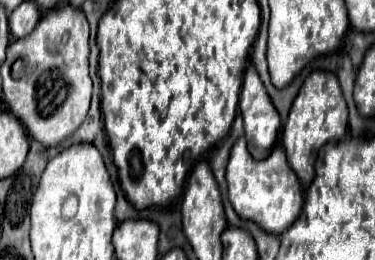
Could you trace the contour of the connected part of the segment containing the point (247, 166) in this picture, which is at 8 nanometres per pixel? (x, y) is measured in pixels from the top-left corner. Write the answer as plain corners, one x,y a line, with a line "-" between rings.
239,138
227,164
227,184
229,202
235,212
269,234
281,234
287,226
291,226
291,222
295,222
295,218
299,218
299,210
303,208
303,188
295,178
295,172
287,166
287,158
281,148
273,150
267,160
253,160
247,152
245,138

